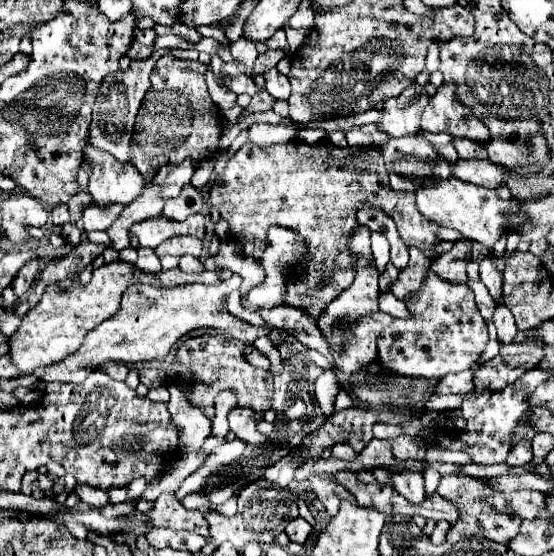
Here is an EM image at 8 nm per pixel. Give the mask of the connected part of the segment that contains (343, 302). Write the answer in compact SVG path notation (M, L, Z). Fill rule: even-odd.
M359 227L357 233L351 237L351 241L349 241L349 251L351 251L351 253L359 253L359 265L357 265L357 271L355 271L355 281L353 281L353 285L351 285L349 289L345 289L335 301L331 301L331 303L327 305L325 313L323 313L323 315L319 317L319 321L317 321L317 325L319 325L321 333L323 333L323 337L327 339L327 343L333 347L333 351L335 351L337 355L343 353L345 341L347 341L347 337L345 337L343 333L339 333L337 327L339 327L339 325L351 327L351 325L355 325L361 317L369 317L369 315L373 315L373 313L379 311L379 285L377 285L379 273L377 273L377 269L375 269L375 263L371 261L371 241L369 241L369 237L371 237L371 231L369 231L367 227Z

